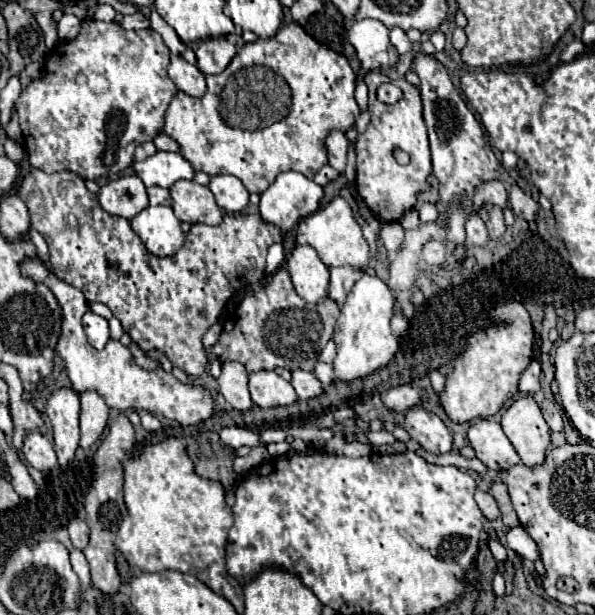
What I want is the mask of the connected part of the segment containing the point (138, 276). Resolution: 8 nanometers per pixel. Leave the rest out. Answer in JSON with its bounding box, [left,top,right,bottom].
[18,170,282,376]

